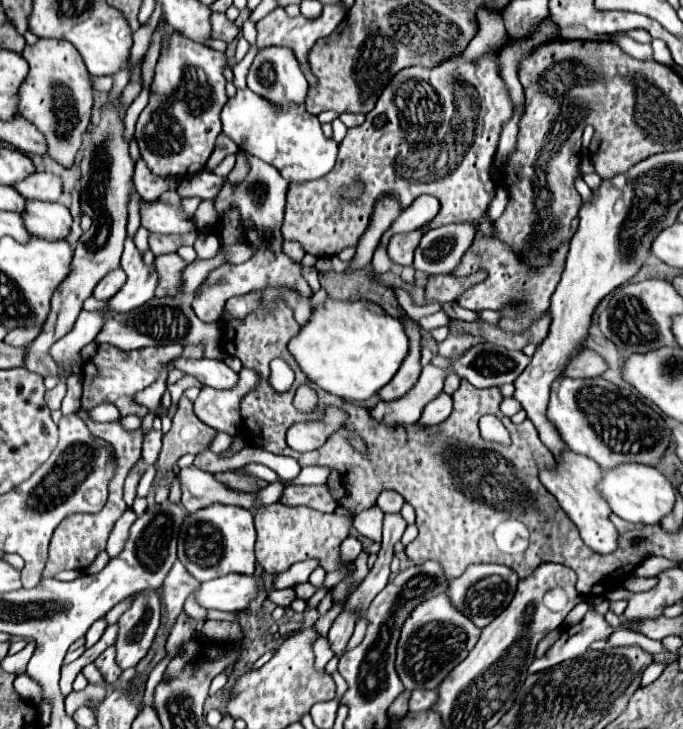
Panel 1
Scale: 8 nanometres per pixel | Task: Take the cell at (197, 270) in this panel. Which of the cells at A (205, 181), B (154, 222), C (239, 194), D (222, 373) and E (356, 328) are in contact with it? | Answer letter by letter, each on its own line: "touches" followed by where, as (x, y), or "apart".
A: apart
B: apart
C: touches (212, 271)
D: apart
E: apart

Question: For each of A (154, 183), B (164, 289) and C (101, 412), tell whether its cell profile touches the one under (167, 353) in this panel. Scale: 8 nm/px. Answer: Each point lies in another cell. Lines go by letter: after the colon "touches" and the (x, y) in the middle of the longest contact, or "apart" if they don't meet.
A: apart
B: apart
C: touches (110, 404)

